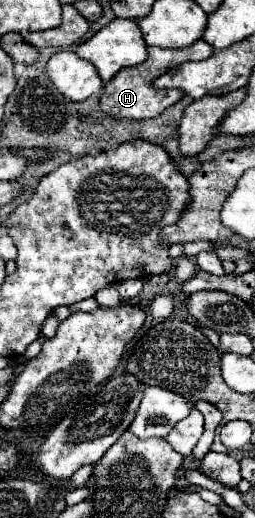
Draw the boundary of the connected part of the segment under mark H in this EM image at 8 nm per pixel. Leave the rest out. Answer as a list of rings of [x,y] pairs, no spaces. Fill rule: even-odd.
[[[199,39],[197,43],[183,47],[183,49],[161,49],[161,47],[147,47],[147,61],[143,65],[135,65],[135,67],[123,67],[111,81],[105,83],[101,99],[99,99],[99,107],[101,111],[113,115],[115,119],[147,119],[147,117],[157,117],[163,109],[167,109],[169,105],[173,105],[175,101],[181,99],[181,91],[177,89],[153,89],[153,79],[159,77],[161,73],[169,71],[171,67],[177,67],[181,63],[187,61],[201,61],[207,59],[213,49]]]

